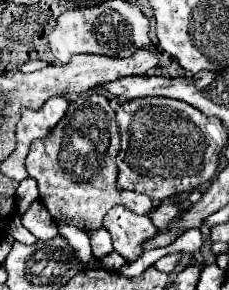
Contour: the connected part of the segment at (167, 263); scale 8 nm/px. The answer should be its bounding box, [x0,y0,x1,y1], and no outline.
[156,254,182,272]

